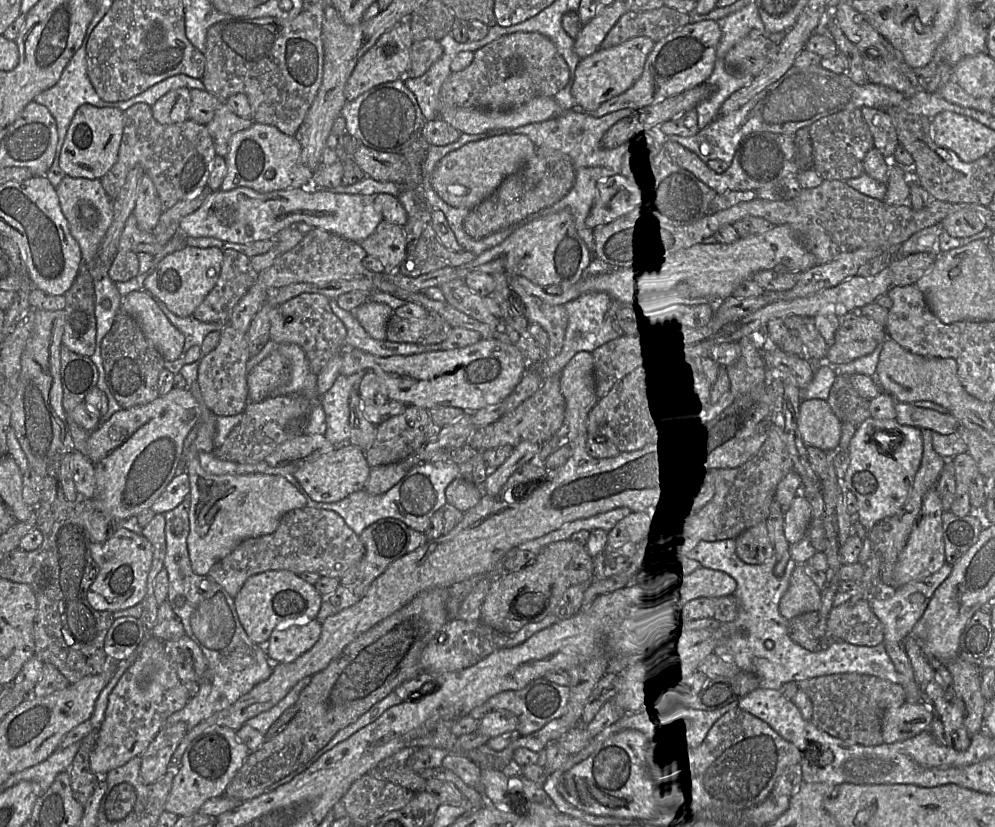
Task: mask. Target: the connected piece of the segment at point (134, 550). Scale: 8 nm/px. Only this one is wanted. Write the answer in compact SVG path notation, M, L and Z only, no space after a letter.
M118 528L106 542L92 543L90 552L98 566L98 574L87 592L92 608L114 613L142 602L153 558L152 545L142 534Z

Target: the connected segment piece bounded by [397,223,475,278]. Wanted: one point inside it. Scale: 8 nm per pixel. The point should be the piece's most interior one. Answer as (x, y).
(427, 255)

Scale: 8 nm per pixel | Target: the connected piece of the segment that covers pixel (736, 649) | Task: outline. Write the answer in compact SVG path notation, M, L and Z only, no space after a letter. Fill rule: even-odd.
M735 539L698 541L686 549L681 557L692 560L695 565L725 572L735 580L734 595L739 602L739 613L734 621L721 623L721 628L726 628L726 637L716 646L714 654L724 661L732 661L742 671L754 673L759 679L760 688L779 690L788 682L797 683L818 676L844 673L871 675L900 683L899 673L883 643L869 647L830 640L825 649L812 652L790 638L789 620L781 615L779 603L790 584L791 559L783 576L778 577L774 574L774 550L762 564L747 564L736 555Z

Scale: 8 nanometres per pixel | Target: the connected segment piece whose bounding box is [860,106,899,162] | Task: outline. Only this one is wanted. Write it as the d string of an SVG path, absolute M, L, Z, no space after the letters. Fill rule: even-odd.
M866 106L860 110L873 137L874 148L887 161L891 162L891 158L899 145L891 118L885 110L878 110Z

